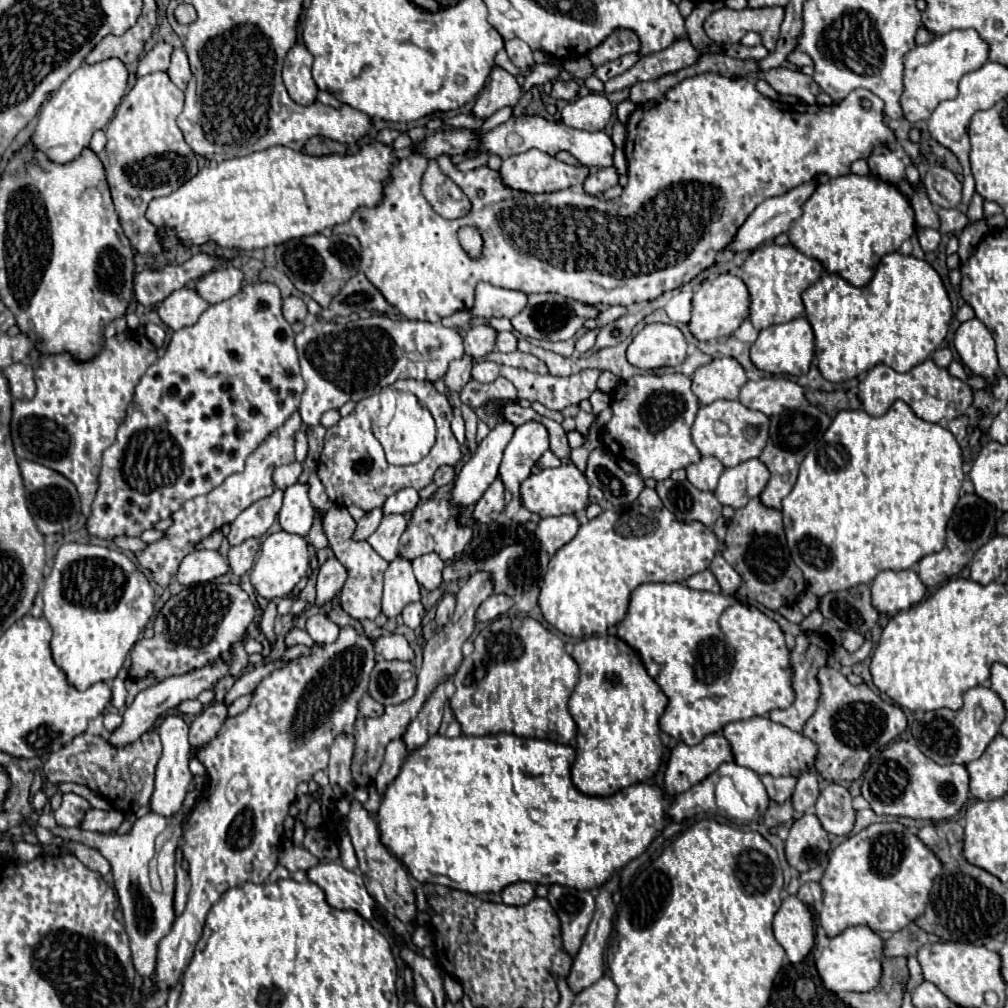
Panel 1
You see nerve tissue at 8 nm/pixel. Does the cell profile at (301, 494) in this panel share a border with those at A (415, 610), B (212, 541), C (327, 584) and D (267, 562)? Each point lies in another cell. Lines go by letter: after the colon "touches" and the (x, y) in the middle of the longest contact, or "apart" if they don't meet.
A: apart
B: apart
C: apart
D: touches (293, 533)

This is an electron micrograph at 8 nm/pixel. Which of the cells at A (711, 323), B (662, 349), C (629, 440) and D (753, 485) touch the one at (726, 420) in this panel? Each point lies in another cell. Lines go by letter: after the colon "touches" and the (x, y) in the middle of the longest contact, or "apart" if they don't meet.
A: apart
B: apart
C: touches (691, 434)
D: touches (741, 461)

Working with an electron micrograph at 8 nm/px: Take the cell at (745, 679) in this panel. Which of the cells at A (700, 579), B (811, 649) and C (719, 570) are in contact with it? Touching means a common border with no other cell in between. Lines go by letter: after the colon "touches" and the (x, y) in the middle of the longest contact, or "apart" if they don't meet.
A: touches (700, 589)
B: touches (791, 685)
C: touches (729, 594)

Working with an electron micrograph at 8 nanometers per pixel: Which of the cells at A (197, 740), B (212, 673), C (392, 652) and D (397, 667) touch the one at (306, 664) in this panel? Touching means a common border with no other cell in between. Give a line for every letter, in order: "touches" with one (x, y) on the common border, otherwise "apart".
A: touches (213, 738)
B: apart
C: touches (373, 648)
D: touches (370, 673)

